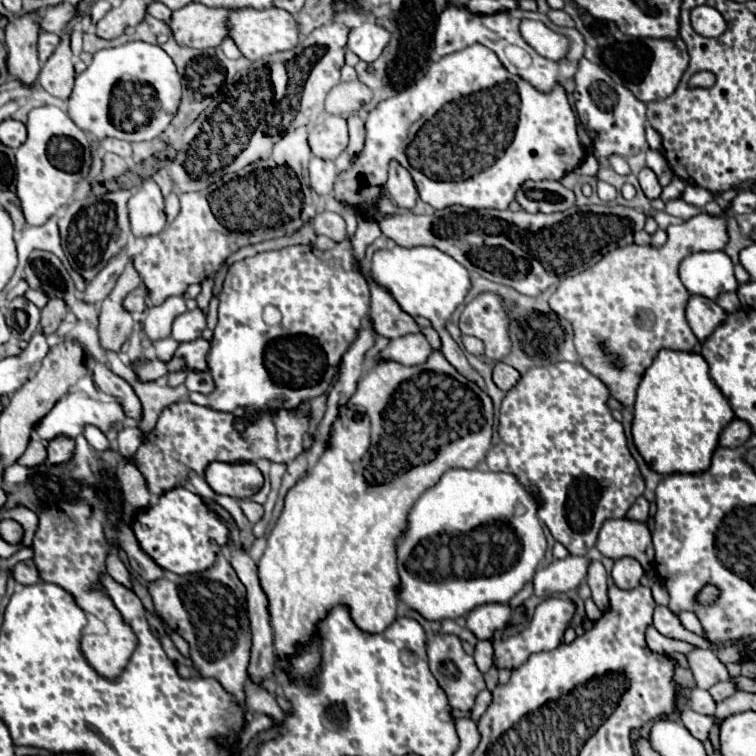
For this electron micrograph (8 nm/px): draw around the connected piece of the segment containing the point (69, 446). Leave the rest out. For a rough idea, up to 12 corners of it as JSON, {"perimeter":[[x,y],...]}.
{"perimeter":[[74,440],[48,442],[46,464],[62,464],[72,456]]}

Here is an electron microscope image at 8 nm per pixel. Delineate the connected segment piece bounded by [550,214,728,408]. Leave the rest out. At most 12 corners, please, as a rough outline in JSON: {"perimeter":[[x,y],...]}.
{"perimeter":[[724,218],[670,226],[564,280],[550,308],[624,408],[662,348],[692,350],[678,276]]}

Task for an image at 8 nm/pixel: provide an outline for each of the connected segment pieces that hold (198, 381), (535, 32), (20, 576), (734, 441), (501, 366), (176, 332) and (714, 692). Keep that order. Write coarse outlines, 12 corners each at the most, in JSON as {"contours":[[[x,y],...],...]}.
{"contours":[[[191,371],[184,384],[190,392],[212,392],[208,372]],[[523,19],[524,40],[545,58],[568,52],[564,35],[540,21]],[[34,560],[18,562],[12,570],[18,584],[40,580]],[[734,420],[720,434],[720,446],[738,448],[752,436],[750,424]],[[498,362],[494,366],[494,384],[508,392],[518,380],[520,372]],[[200,308],[174,320],[172,338],[190,342],[206,328]],[[718,682],[708,692],[716,702],[728,698],[736,684]]]}

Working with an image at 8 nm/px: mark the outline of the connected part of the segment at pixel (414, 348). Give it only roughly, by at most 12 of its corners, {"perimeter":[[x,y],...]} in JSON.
{"perimeter":[[406,334],[388,342],[374,358],[413,366],[432,348],[424,334]]}

